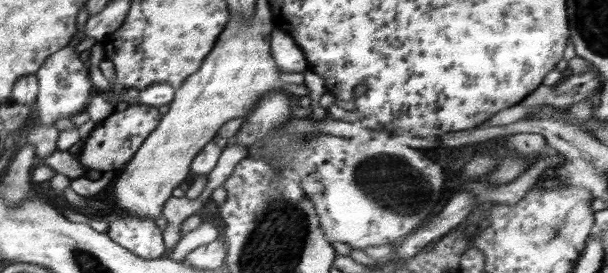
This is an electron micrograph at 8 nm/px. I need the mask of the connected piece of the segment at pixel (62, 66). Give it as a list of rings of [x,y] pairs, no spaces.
[[[66,46],[65,49],[58,50],[50,56],[35,72],[39,93],[33,103],[36,111],[33,111],[32,115],[38,116],[38,125],[54,125],[57,118],[72,117],[84,111],[93,96],[98,93],[98,89],[89,77],[89,64],[82,61],[79,55],[76,48]]]

